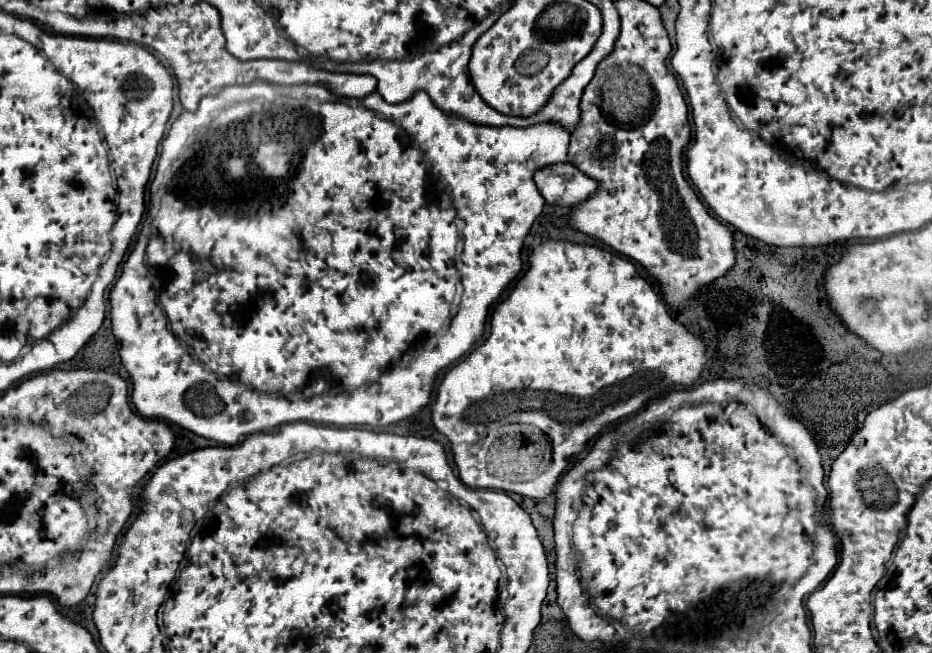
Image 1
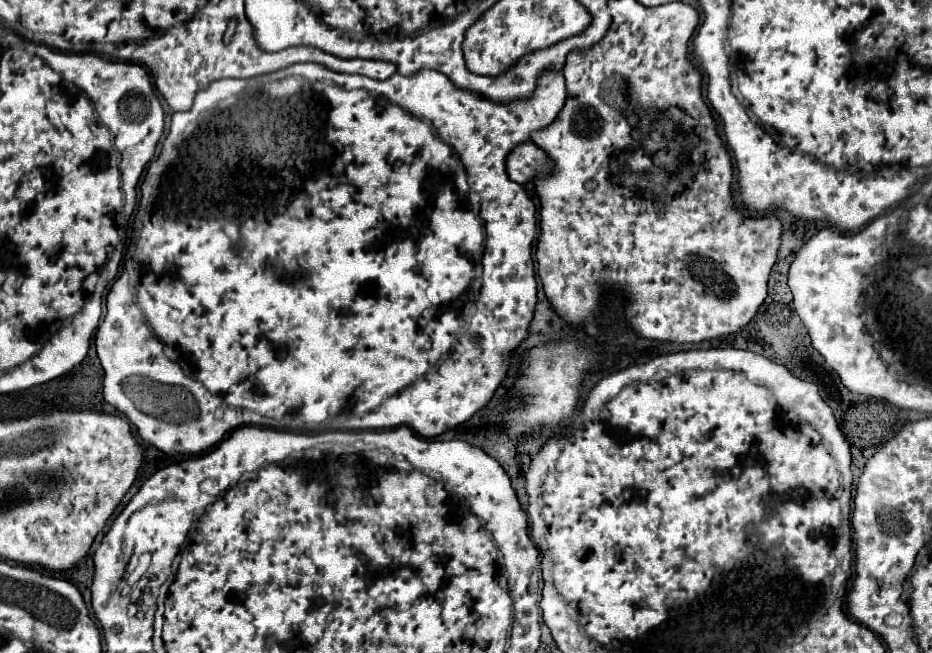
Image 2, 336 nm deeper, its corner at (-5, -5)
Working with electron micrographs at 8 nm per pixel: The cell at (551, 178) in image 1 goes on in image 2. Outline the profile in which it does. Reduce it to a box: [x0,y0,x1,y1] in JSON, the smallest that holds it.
[507,142,551,184]

